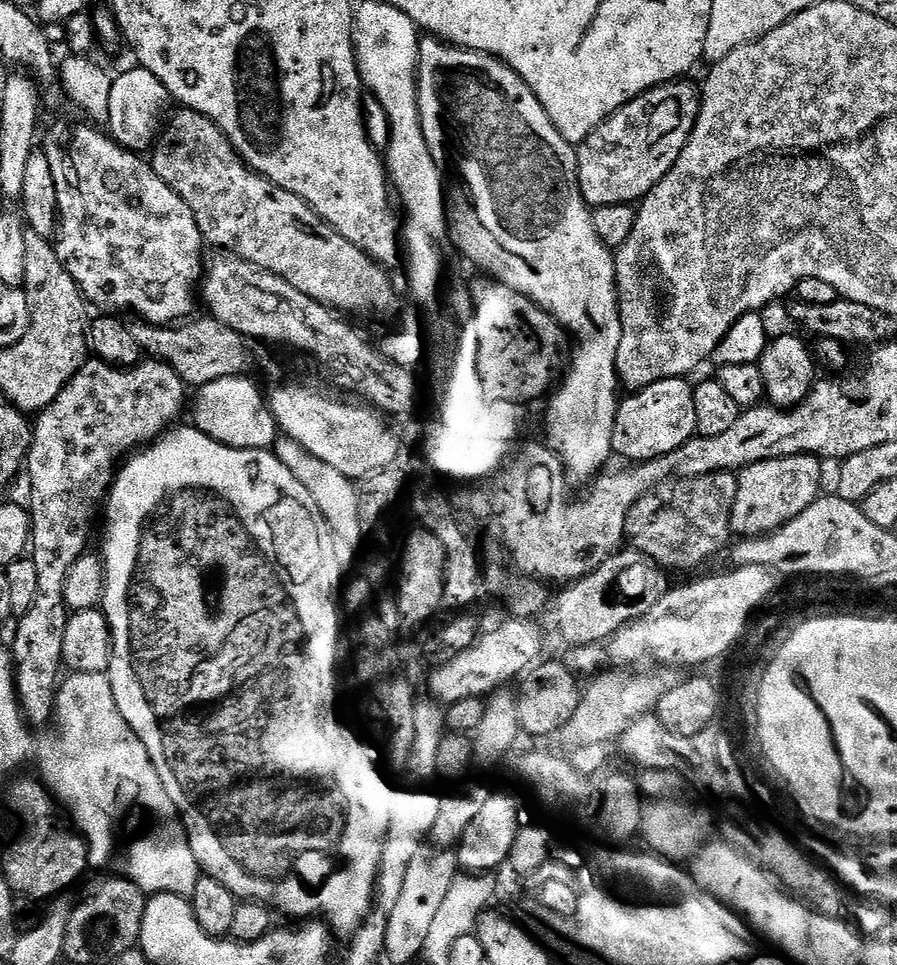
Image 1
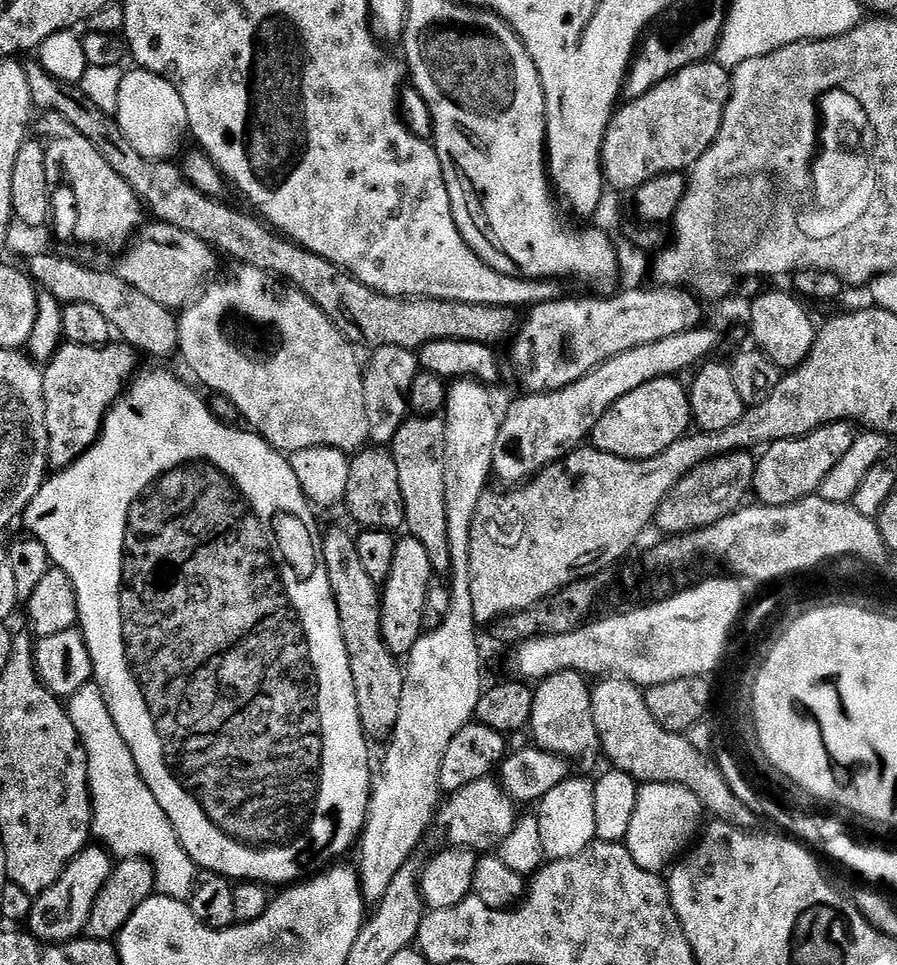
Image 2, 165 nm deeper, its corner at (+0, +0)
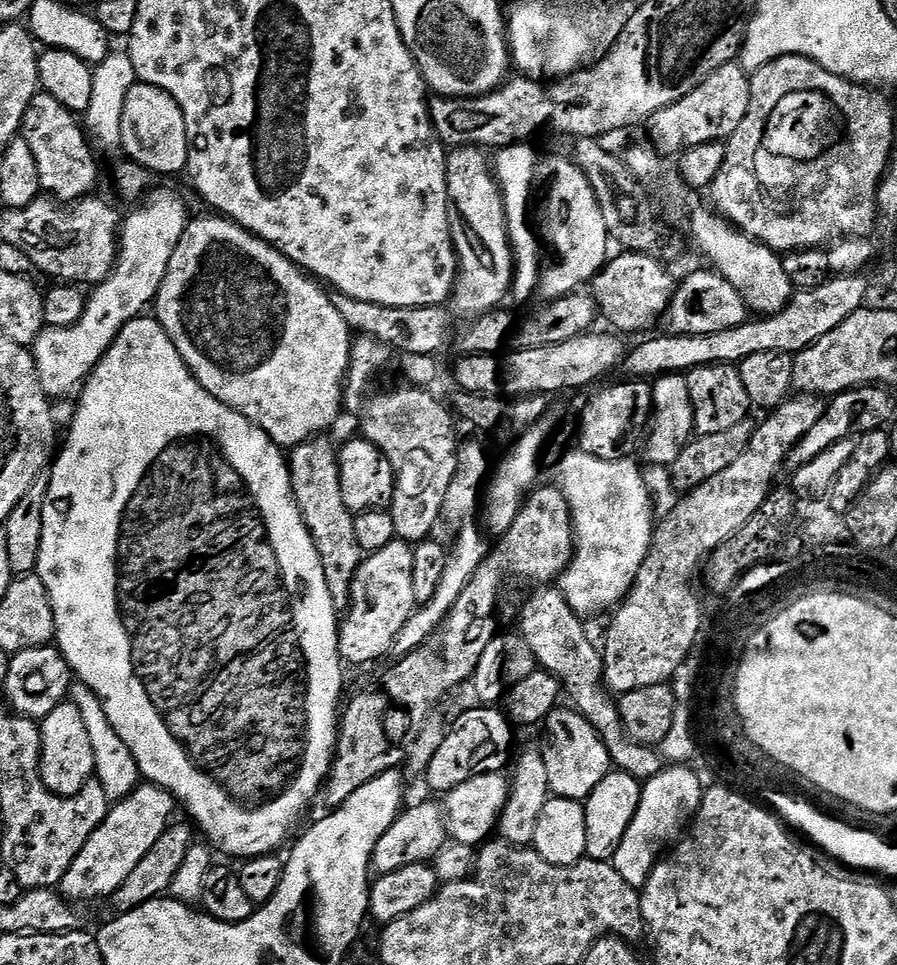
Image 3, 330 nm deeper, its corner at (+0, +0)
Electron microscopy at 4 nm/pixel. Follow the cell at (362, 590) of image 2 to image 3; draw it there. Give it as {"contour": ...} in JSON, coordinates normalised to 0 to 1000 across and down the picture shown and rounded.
{"contour":[[[366,454],[338,456],[324,465],[319,480],[326,496],[326,513],[330,515],[330,523],[334,525],[337,537],[350,558],[359,582],[359,595],[363,595],[363,611],[368,611],[368,620],[376,632],[384,632],[392,620],[392,604],[404,573],[395,553],[397,535],[386,520],[381,520],[377,468],[372,460],[370,464],[369,458],[361,455]]]}

